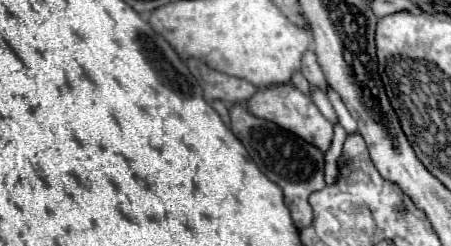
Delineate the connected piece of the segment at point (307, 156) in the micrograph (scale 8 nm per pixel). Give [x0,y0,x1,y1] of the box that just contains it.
[229,105,325,229]

